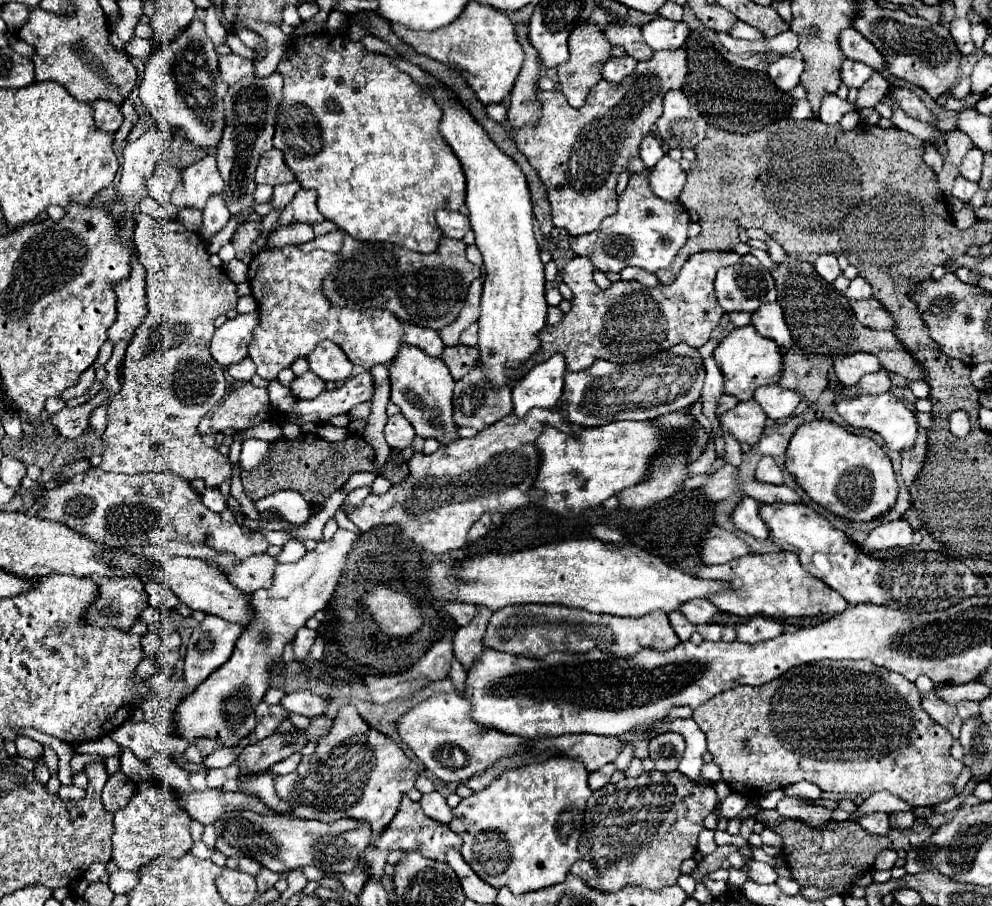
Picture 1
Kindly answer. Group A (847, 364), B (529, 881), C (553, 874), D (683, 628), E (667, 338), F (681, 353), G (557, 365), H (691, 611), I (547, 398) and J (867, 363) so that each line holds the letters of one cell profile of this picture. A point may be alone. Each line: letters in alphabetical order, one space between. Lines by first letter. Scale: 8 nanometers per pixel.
A J
B C
D
E
F
G I
H

